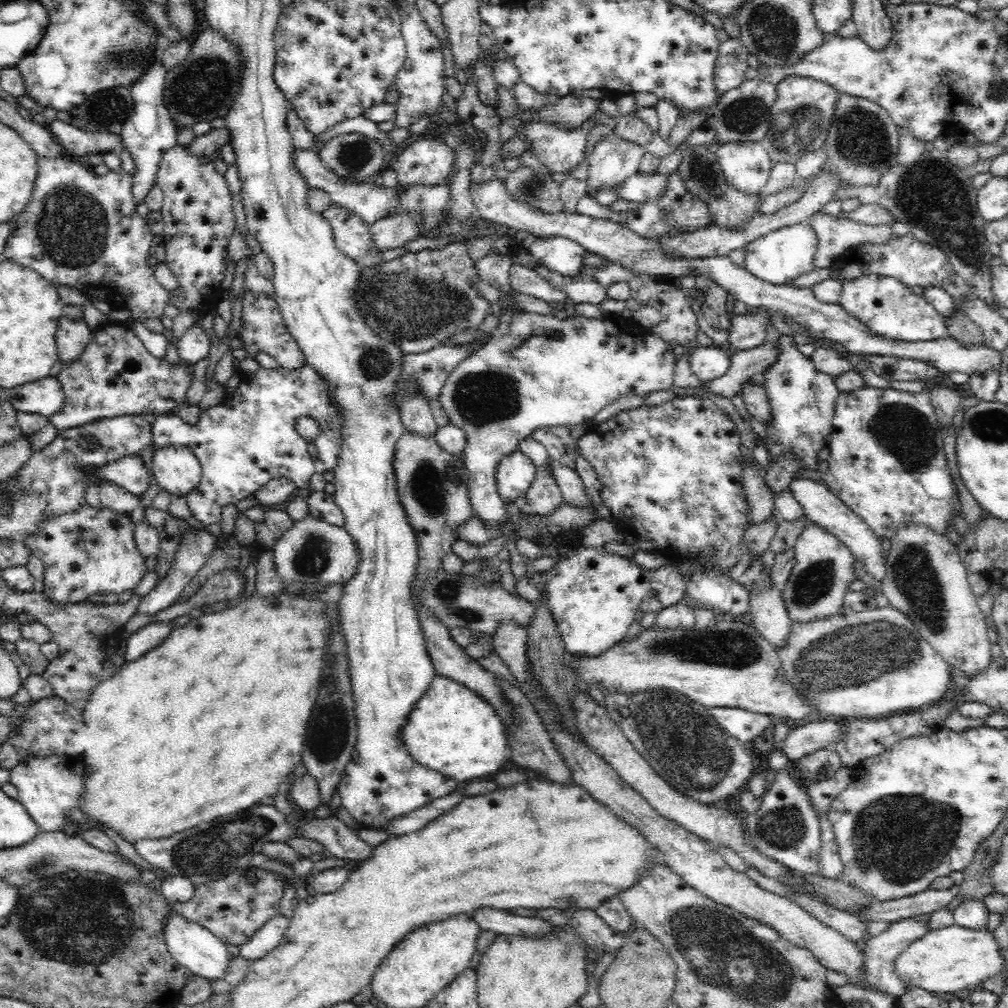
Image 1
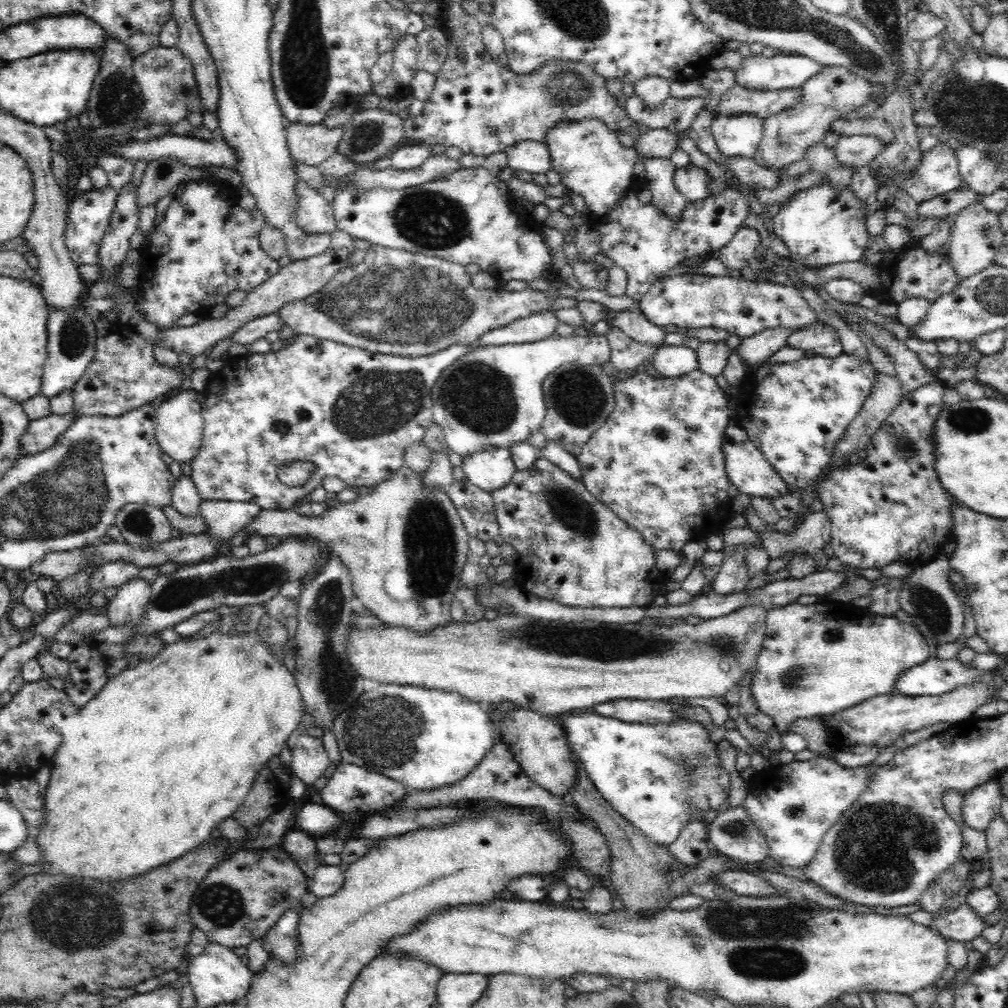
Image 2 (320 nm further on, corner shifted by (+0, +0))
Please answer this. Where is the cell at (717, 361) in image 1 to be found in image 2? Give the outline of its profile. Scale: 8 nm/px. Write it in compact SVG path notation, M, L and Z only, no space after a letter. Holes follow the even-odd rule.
M664 345L652 354L650 369L662 377L680 376L696 369L696 351L686 346Z

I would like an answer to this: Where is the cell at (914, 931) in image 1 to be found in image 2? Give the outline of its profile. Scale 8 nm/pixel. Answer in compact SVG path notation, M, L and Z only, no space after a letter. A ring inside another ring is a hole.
M965 903L944 916L935 916L931 929L942 938L964 943L981 936L982 931L987 928L985 921Z

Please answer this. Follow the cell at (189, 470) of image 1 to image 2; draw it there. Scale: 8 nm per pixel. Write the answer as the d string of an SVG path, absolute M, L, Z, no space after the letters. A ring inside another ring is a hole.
M185 389L166 398L157 408L156 439L162 453L168 454L174 461L193 461L194 456L201 450L203 440L202 403L204 395L194 389Z

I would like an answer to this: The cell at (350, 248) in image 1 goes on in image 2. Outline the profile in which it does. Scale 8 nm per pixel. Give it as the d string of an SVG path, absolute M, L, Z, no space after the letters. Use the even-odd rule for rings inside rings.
M302 182L302 206L296 208L296 217L297 227L310 233L332 232L337 227L333 208L306 182Z

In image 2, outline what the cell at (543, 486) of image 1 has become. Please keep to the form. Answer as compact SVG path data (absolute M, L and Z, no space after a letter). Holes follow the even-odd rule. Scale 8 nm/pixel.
M540 457L530 469L517 470L510 479L508 485L489 494L494 504L502 544L512 546L517 554L514 564L519 587L524 592L559 605L578 608L648 606L654 602L656 596L663 593L668 575L656 567L654 547L586 490L583 481L578 481L571 474Z

